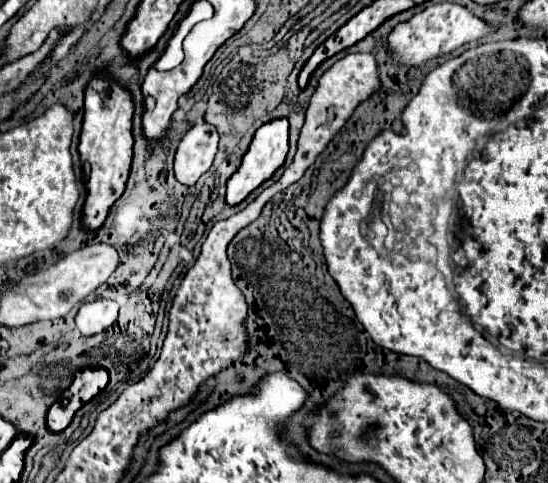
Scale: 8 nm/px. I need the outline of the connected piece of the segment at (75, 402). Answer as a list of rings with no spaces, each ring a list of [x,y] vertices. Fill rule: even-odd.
[[[84,369],[76,373],[72,385],[68,387],[64,395],[68,397],[70,407],[78,409],[86,401],[90,401],[94,395],[98,395],[106,387],[106,383],[108,383],[106,369]]]

